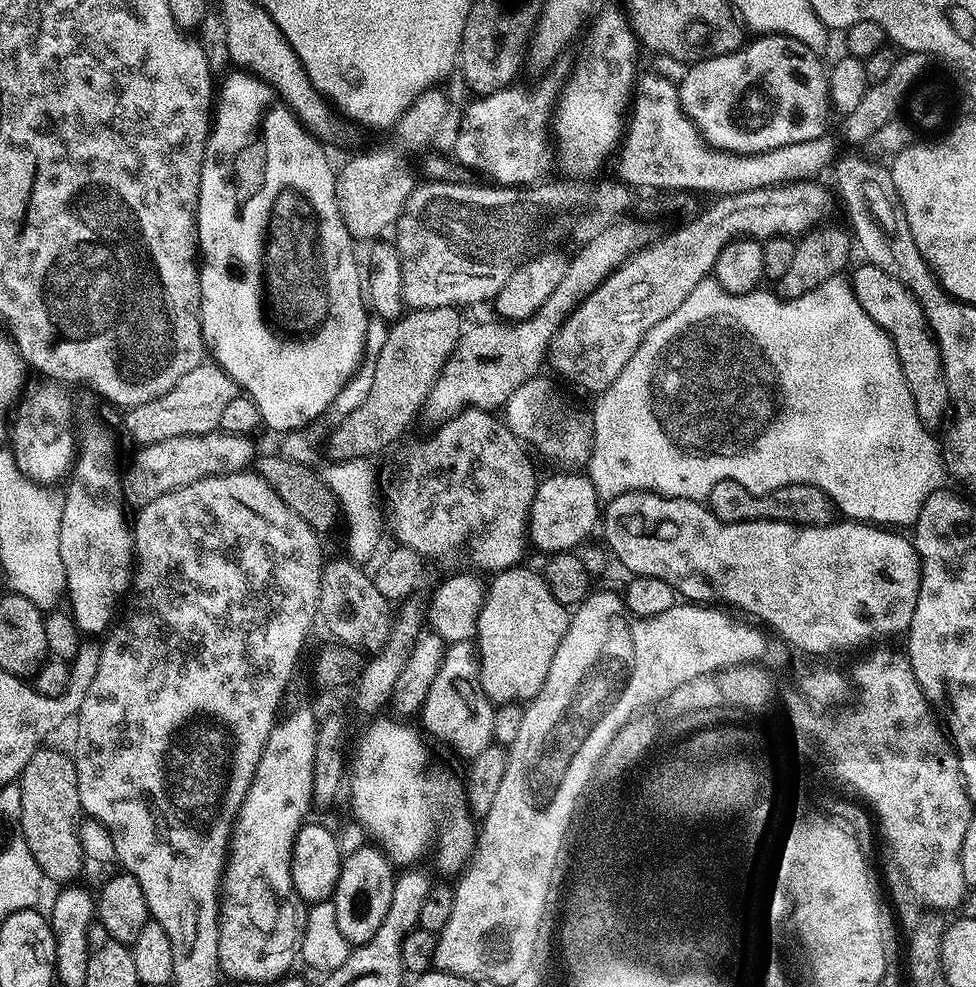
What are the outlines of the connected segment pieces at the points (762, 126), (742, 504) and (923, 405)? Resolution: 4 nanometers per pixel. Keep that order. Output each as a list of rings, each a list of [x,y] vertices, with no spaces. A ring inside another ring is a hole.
[[[760,34],[756,41],[745,43],[735,52],[698,60],[684,77],[679,77],[681,104],[684,112],[696,123],[696,128],[708,143],[724,152],[765,152],[794,142],[810,142],[825,135],[828,124],[828,72],[826,64],[810,46],[798,42],[793,36]]]
[[[733,480],[718,482],[714,490],[710,490],[706,506],[722,522],[750,522],[751,520],[784,520],[787,524],[799,524],[801,528],[825,528],[833,523],[834,505],[832,499],[818,486],[809,484],[791,484],[778,490],[768,492],[764,496],[755,496]]]
[[[860,262],[856,269],[851,269],[850,283],[862,310],[870,314],[870,318],[878,327],[888,334],[902,366],[902,374],[912,391],[914,404],[924,423],[935,426],[940,419],[945,419],[950,408],[948,398],[948,383],[944,377],[944,363],[940,357],[940,347],[926,322],[926,314],[922,314],[922,306],[898,282],[898,278],[890,278],[886,270],[878,270],[878,266],[867,262]]]

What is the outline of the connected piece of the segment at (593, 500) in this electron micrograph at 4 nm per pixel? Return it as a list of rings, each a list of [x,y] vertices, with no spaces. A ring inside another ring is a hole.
[[[558,472],[537,485],[531,511],[534,542],[548,554],[573,551],[583,545],[600,522],[600,499],[591,477],[585,473]]]

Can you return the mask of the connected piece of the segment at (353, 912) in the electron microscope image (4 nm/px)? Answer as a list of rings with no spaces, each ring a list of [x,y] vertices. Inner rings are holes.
[[[372,847],[375,848],[356,848],[343,857],[336,889],[332,892],[338,930],[342,930],[352,946],[368,944],[370,938],[378,934],[378,926],[382,926],[382,918],[386,918],[386,910],[390,910],[390,898],[394,898],[397,873],[392,872],[393,861],[379,847]]]

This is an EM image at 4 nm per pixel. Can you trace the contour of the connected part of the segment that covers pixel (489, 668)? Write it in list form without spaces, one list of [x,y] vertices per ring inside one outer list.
[[[524,567],[507,568],[491,577],[492,585],[487,585],[484,605],[476,623],[474,644],[478,649],[480,685],[496,706],[519,705],[536,697],[538,690],[542,690],[542,682],[546,682],[550,662],[554,662],[554,654],[568,629],[569,609],[555,600],[539,571],[531,572]]]

